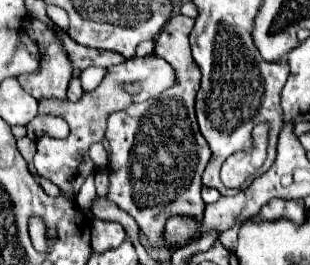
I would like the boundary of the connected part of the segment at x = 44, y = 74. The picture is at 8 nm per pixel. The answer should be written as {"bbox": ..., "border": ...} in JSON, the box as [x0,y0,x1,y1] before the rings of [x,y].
{"bbox":[18,18,72,100],"border":[[[28,18],[26,22],[28,28],[24,28],[22,32],[26,32],[36,44],[38,44],[38,50],[40,50],[40,68],[32,74],[22,74],[18,76],[18,82],[24,86],[24,90],[28,90],[34,98],[58,98],[58,100],[66,100],[66,88],[68,88],[68,82],[72,78],[72,64],[68,60],[68,54],[62,46],[62,40],[58,38],[56,34],[56,26],[54,24],[44,24],[40,20],[34,20],[34,18]]]}

